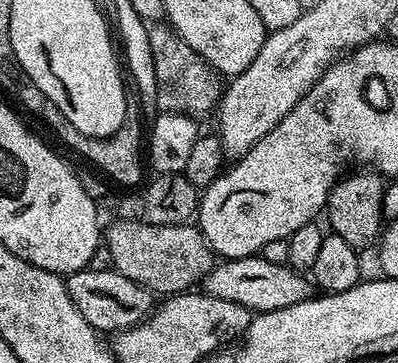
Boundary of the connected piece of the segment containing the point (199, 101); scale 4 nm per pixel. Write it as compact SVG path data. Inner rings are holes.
M162 22L153 25L150 28L150 49L156 74L156 104L162 112L179 112L185 116L203 118L202 116L208 115L209 112L211 115L217 109L224 91L219 73L210 67L208 61L200 58L200 54L196 54L196 50L192 50L192 46L188 46L188 42L184 42L184 38L180 38L173 28Z

